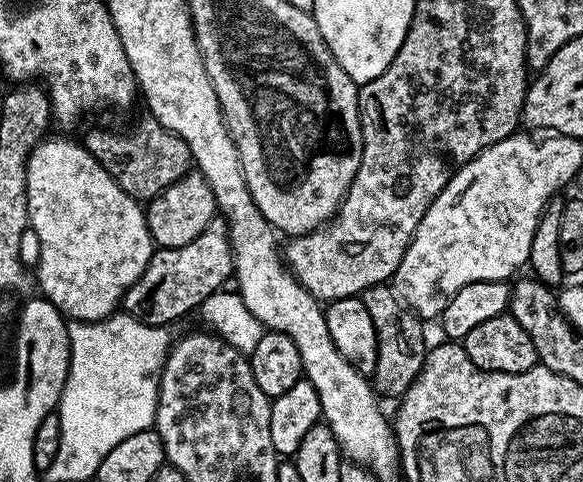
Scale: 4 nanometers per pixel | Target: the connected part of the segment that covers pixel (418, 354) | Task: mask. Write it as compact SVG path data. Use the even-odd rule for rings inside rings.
M378 283L363 292L361 296L365 309L369 309L369 317L373 321L373 329L377 333L377 365L373 376L373 387L380 396L398 400L411 388L411 383L419 376L423 362L427 359L429 342L423 336L424 320L410 311L396 297L394 289L387 283Z

